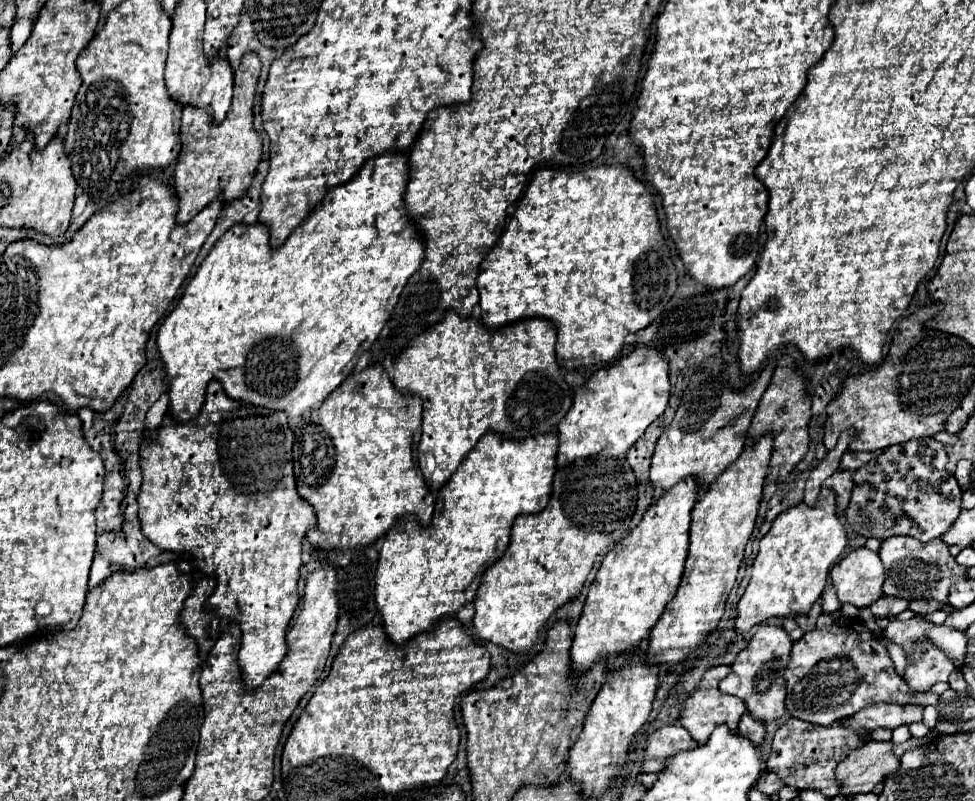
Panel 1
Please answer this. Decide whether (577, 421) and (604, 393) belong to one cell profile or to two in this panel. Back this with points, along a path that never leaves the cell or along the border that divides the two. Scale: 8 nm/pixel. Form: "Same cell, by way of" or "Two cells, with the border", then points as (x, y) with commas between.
Same cell, by way of (595, 412)

